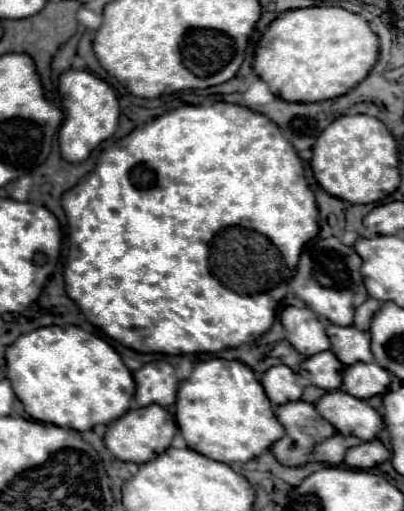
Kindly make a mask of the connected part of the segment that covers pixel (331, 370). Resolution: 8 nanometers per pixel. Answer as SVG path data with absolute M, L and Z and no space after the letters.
M332 351L316 353L316 357L304 359L298 373L306 383L322 387L326 391L340 389L342 385L342 363Z

